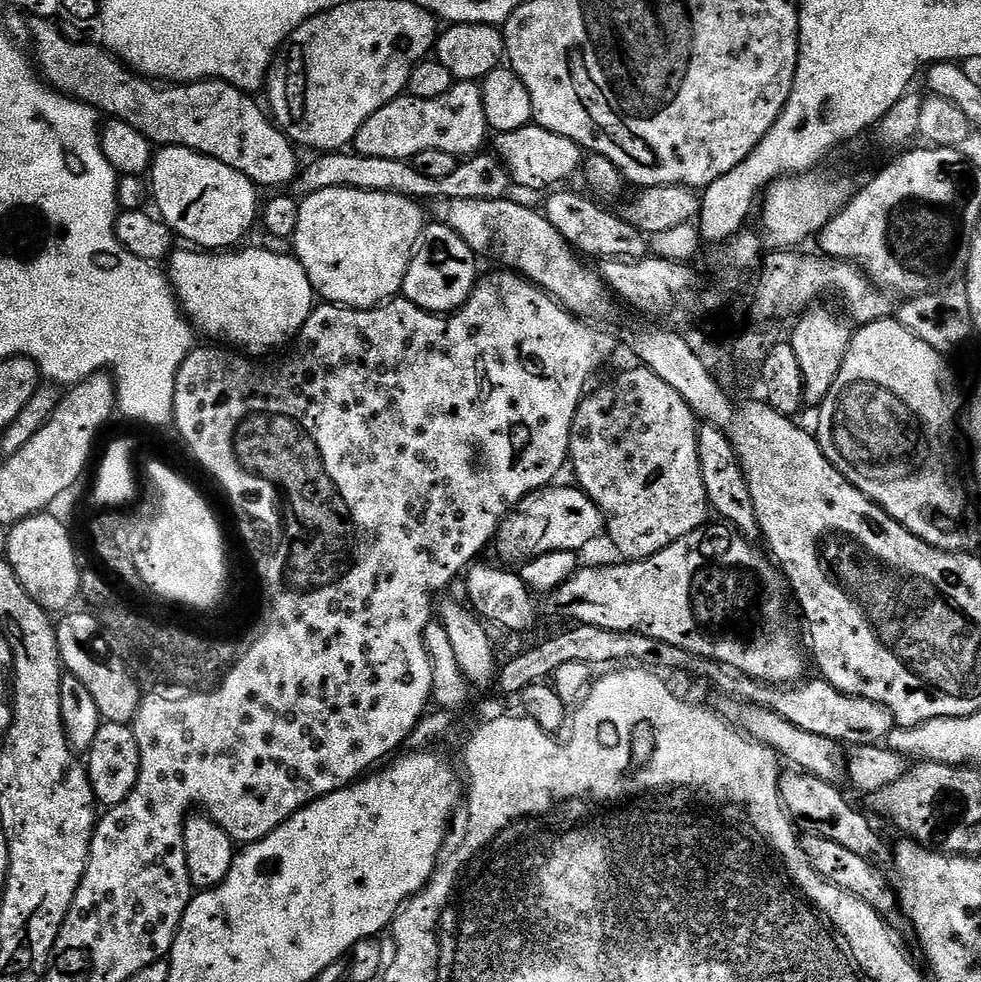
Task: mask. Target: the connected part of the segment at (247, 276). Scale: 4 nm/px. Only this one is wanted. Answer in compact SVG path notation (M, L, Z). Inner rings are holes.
M248 248L245 252L185 249L177 249L169 257L168 277L177 299L182 301L182 308L187 319L199 331L201 328L208 336L221 336L225 340L223 341L225 345L233 344L233 346L228 346L249 357L260 358L256 356L264 356L267 352L282 347L283 344L291 345L299 337L300 331L304 329L317 307L316 290L312 287L306 270L295 255L283 256L282 253L271 252L268 248Z

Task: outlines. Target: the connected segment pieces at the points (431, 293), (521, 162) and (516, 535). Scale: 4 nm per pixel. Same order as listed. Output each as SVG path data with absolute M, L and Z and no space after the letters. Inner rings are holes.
M448 238L445 244L436 244L429 252L417 251L412 257L408 273L404 279L402 289L403 299L409 300L412 304L416 304L424 312L433 314L451 314L463 308L466 301L472 297L472 290L478 283L478 275L476 276L476 260L477 253L465 240L459 238Z
M536 124L525 125L516 132L501 133L498 140L500 156L509 168L507 171L511 183L522 190L524 188L540 190L543 186L552 188L561 185L558 183L581 171L586 157L583 148L572 139L554 135Z
M533 494L500 521L500 552L508 560L528 562L533 557L547 556L549 552L562 552L564 544L585 544L600 532L599 528L602 528L600 509L592 512L588 504L580 504L580 500L564 500L564 496L552 496L552 500L544 504L539 494ZM564 504L572 504L572 528L568 528L568 508L564 508Z

